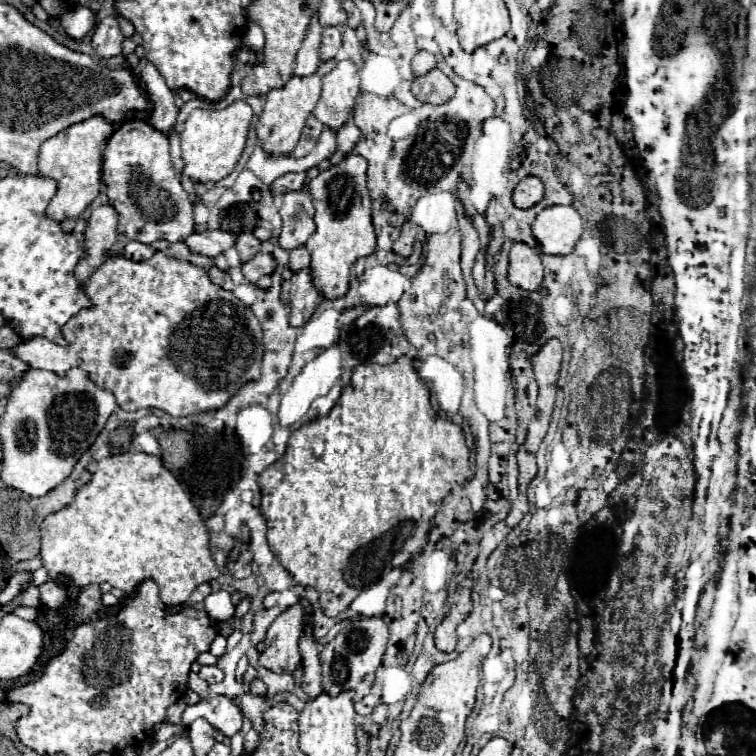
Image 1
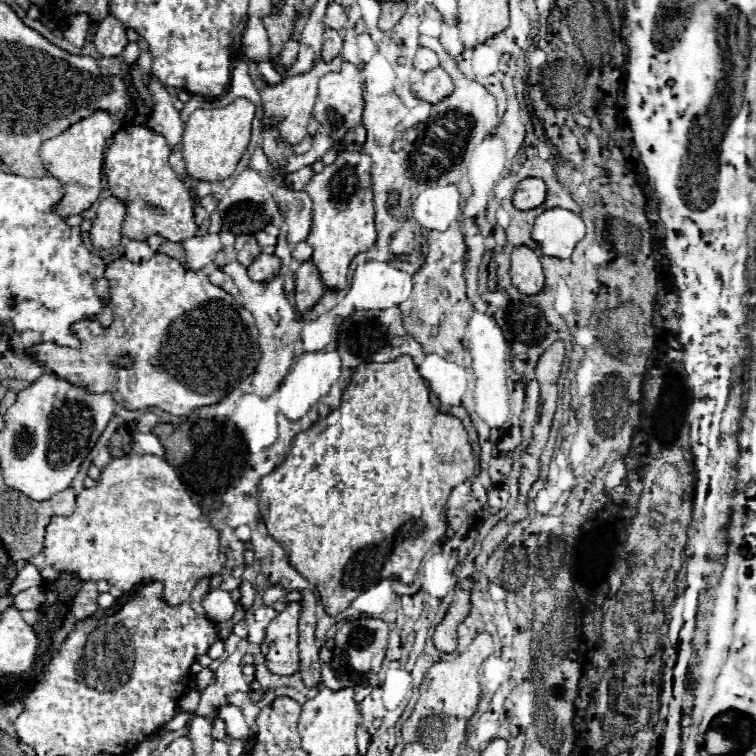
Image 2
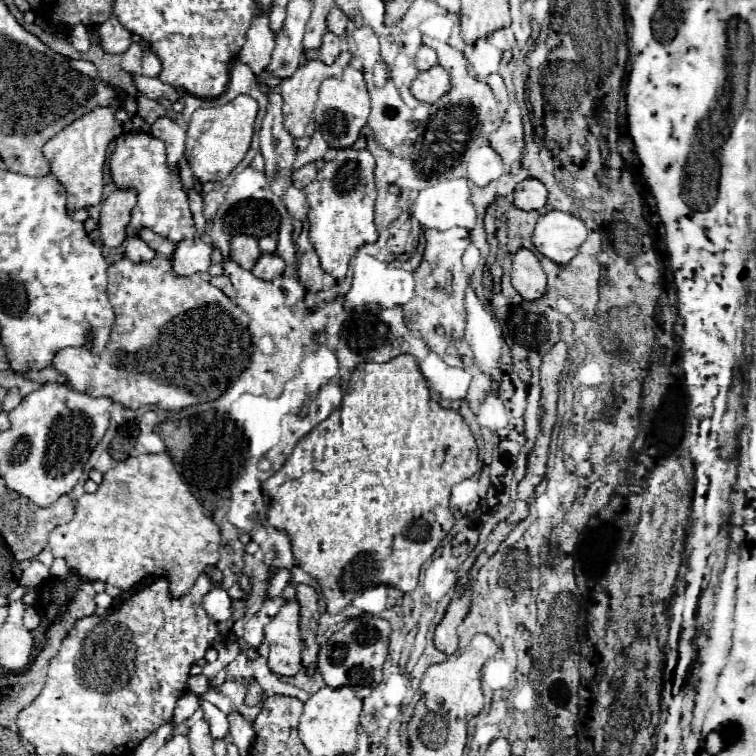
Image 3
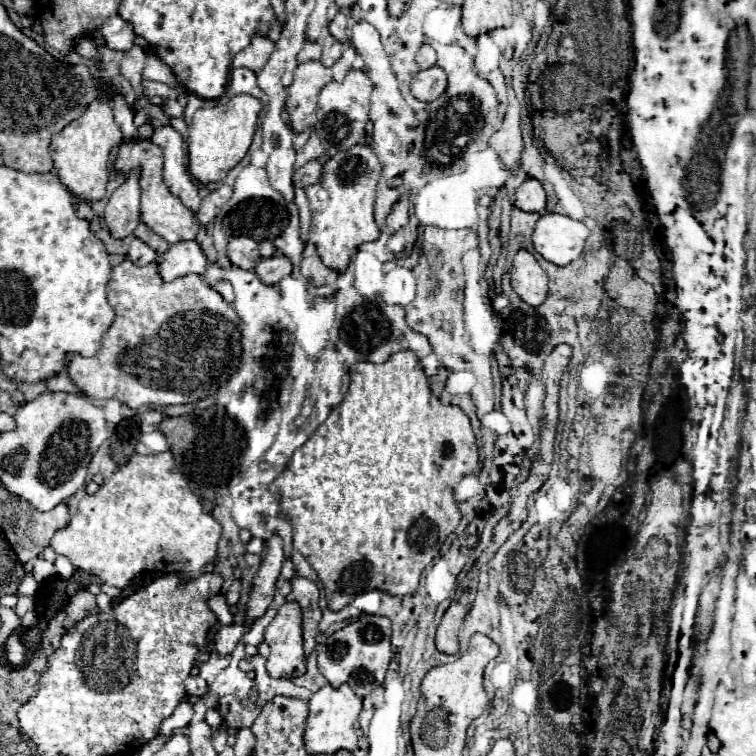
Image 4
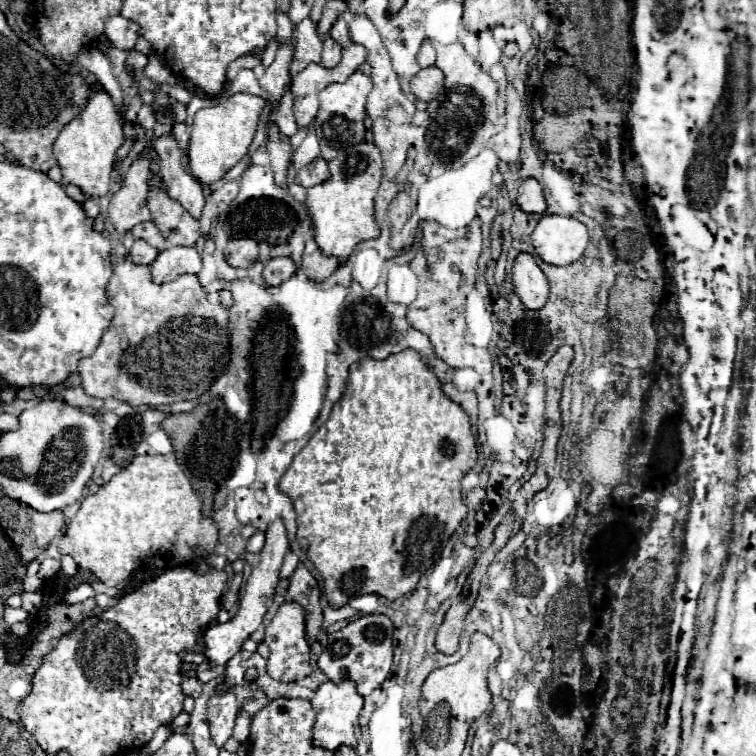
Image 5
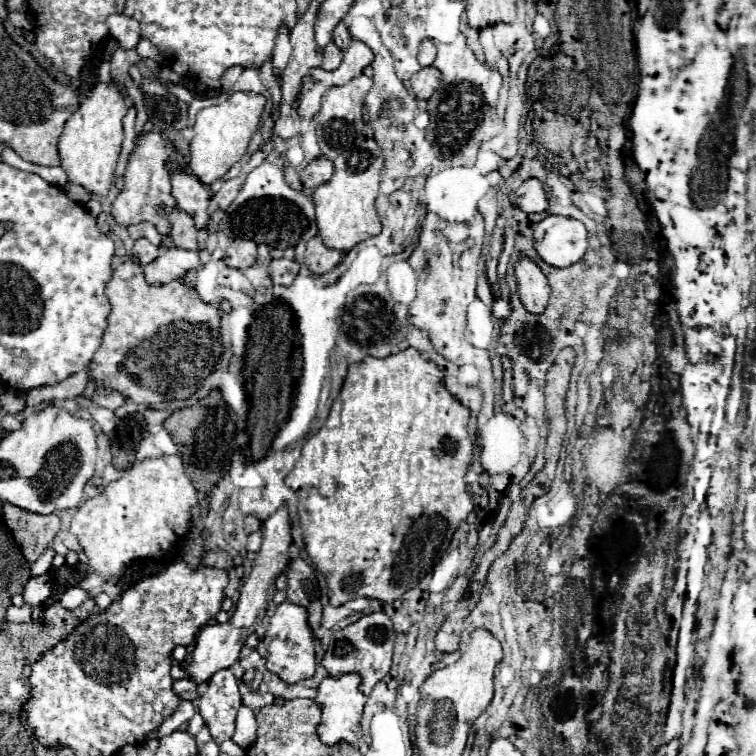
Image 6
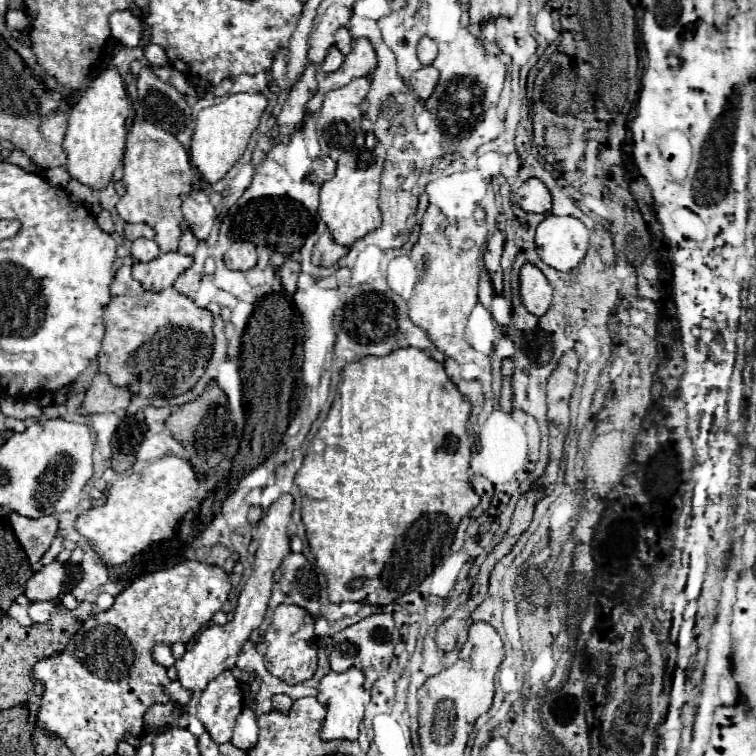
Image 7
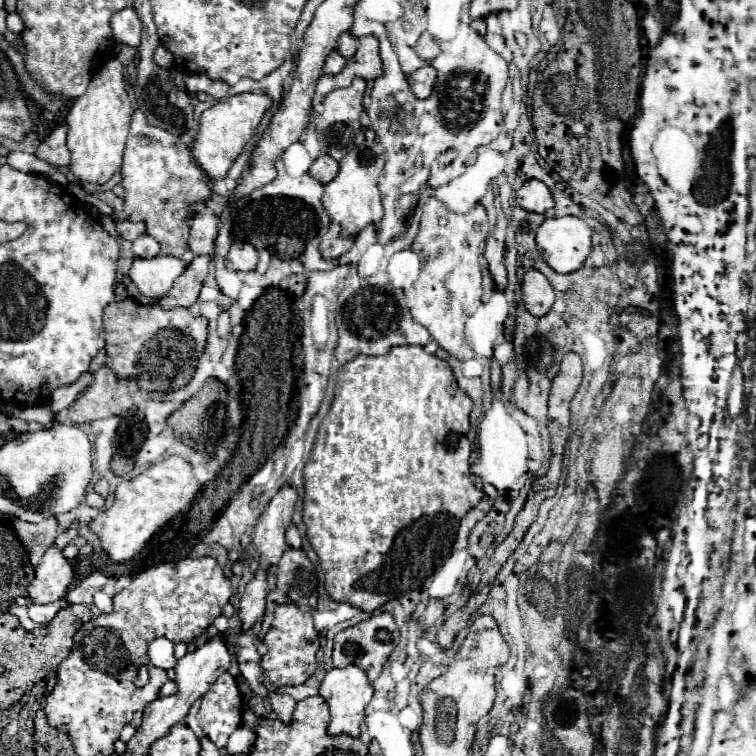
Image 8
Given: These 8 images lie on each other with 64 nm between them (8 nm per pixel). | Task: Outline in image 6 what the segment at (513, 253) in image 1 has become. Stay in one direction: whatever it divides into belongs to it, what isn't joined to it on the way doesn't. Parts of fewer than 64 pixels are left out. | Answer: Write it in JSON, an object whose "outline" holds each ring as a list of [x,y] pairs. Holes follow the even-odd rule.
{"outline":[[[524,256],[516,262],[514,276],[518,280],[518,294],[526,310],[532,314],[542,314],[550,298],[550,286],[542,270],[534,264],[534,260]]]}

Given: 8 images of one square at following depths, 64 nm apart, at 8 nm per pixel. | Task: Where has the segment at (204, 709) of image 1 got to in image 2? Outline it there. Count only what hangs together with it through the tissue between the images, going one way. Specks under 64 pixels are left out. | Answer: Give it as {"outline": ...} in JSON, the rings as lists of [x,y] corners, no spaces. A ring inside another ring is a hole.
{"outline":[[[224,704],[224,706],[220,706],[218,708],[218,718],[220,720],[224,720],[224,724],[226,724],[226,734],[230,736],[230,738],[250,738],[250,728],[246,726],[246,722],[244,722],[244,716],[242,716],[242,712],[240,712],[240,708],[238,706],[234,706],[234,704]],[[178,712],[168,724],[164,724],[164,728],[168,730],[168,732],[174,732],[174,730],[180,730],[180,728],[184,728],[192,718],[196,716],[196,712]]]}

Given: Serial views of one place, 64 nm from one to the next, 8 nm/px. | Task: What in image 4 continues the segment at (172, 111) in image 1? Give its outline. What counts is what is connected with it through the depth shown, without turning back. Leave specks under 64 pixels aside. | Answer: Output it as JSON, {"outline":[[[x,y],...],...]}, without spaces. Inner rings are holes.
{"outline":[[[162,126],[162,128],[154,130],[150,140],[156,142],[164,150],[164,180],[166,180],[168,188],[176,196],[180,196],[180,200],[190,210],[198,212],[202,198],[198,194],[198,186],[192,182],[192,178],[184,166],[186,146],[184,146],[182,134],[178,130],[174,130],[172,126]]]}

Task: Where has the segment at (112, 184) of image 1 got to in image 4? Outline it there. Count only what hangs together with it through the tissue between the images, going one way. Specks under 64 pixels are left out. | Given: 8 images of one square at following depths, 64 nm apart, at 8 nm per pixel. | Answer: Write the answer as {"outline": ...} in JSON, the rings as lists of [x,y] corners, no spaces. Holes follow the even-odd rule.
{"outline":[[[126,140],[120,144],[114,168],[122,174],[128,176],[130,170],[138,168],[140,170],[140,188],[142,188],[142,196],[140,196],[140,222],[144,222],[146,226],[150,226],[156,234],[160,234],[166,242],[176,244],[182,240],[194,240],[198,234],[198,222],[196,216],[190,208],[186,208],[182,204],[182,200],[170,192],[170,188],[166,186],[164,178],[162,178],[162,166],[164,166],[164,156],[160,146],[156,146],[150,140]]]}

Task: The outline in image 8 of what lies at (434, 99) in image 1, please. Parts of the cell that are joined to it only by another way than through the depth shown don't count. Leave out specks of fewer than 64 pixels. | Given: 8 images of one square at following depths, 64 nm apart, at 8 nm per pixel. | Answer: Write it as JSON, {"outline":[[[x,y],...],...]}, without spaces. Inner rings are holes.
{"outline":[[[430,64],[422,66],[420,70],[416,70],[408,76],[410,90],[414,92],[416,98],[428,98],[432,94],[434,82],[436,82],[436,70]]]}

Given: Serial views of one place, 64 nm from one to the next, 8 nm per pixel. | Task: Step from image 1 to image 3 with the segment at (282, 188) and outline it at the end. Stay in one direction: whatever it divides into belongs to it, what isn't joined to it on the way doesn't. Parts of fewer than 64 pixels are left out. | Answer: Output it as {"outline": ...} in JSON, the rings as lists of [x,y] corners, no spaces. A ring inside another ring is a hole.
{"outline":[[[306,164],[306,166],[302,166],[302,168],[298,168],[298,170],[292,172],[292,184],[296,188],[308,186],[314,178],[316,178],[316,166],[314,164]]]}

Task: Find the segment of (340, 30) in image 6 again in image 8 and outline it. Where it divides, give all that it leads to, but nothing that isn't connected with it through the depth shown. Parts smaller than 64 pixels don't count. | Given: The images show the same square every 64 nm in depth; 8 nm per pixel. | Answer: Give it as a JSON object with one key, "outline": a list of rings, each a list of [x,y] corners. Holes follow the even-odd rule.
{"outline":[[[342,32],[338,36],[338,52],[344,58],[352,58],[352,54],[356,52],[356,38],[350,32]]]}

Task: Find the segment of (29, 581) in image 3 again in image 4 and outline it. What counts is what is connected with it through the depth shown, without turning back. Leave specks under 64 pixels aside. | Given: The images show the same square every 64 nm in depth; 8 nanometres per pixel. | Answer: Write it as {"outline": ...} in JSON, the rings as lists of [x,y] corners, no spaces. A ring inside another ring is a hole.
{"outline":[[[36,558],[34,568],[32,568],[32,576],[34,576],[36,582],[44,582],[46,578],[54,576],[54,564],[52,562],[46,562],[42,558]]]}

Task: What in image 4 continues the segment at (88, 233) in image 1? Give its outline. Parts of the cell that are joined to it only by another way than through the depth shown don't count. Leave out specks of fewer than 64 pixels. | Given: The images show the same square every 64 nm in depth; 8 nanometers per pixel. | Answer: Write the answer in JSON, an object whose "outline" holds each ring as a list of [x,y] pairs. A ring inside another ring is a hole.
{"outline":[[[132,170],[120,188],[116,188],[104,208],[104,222],[112,238],[126,238],[138,226],[140,186],[138,170]]]}

